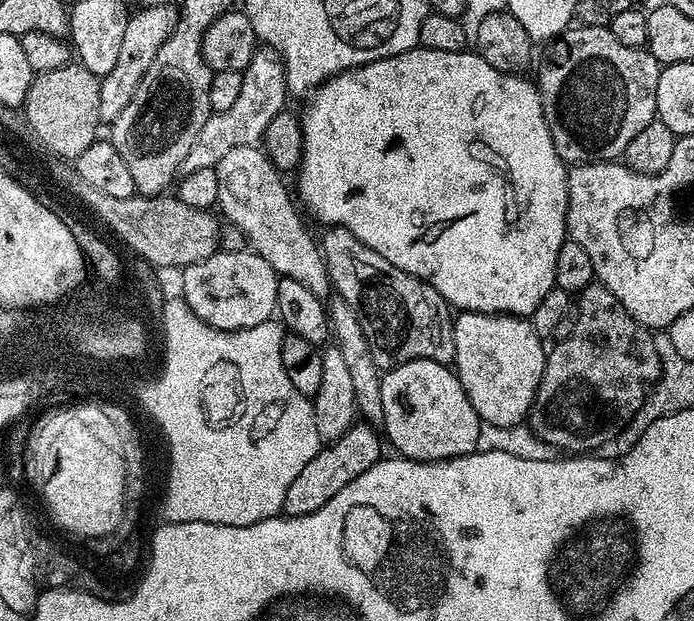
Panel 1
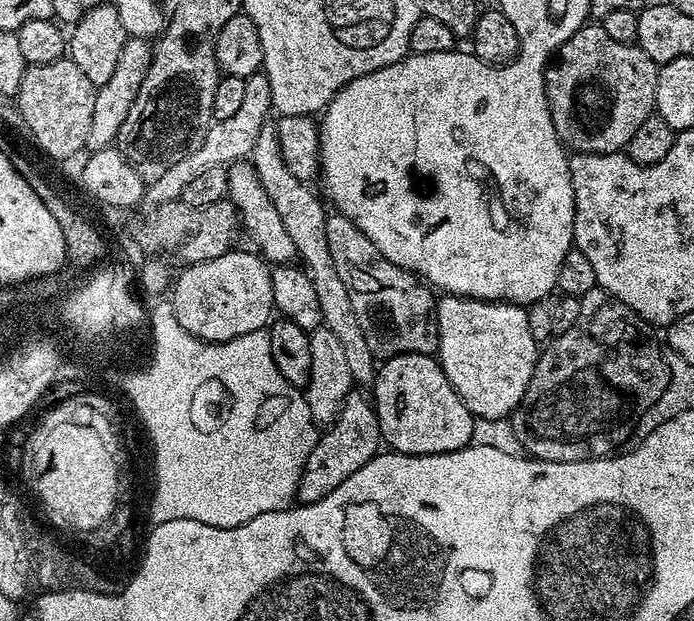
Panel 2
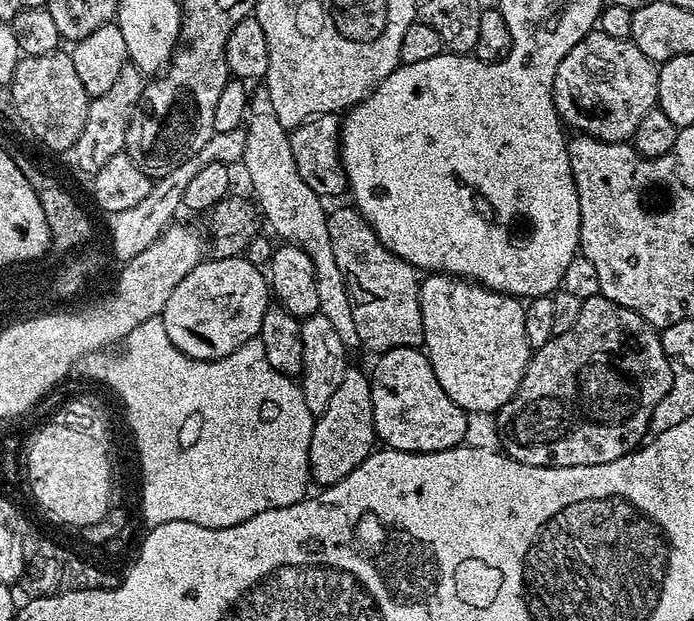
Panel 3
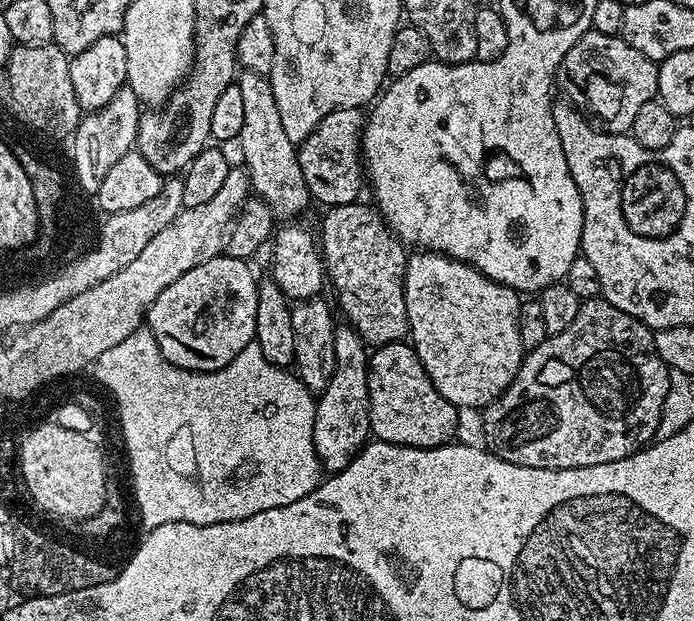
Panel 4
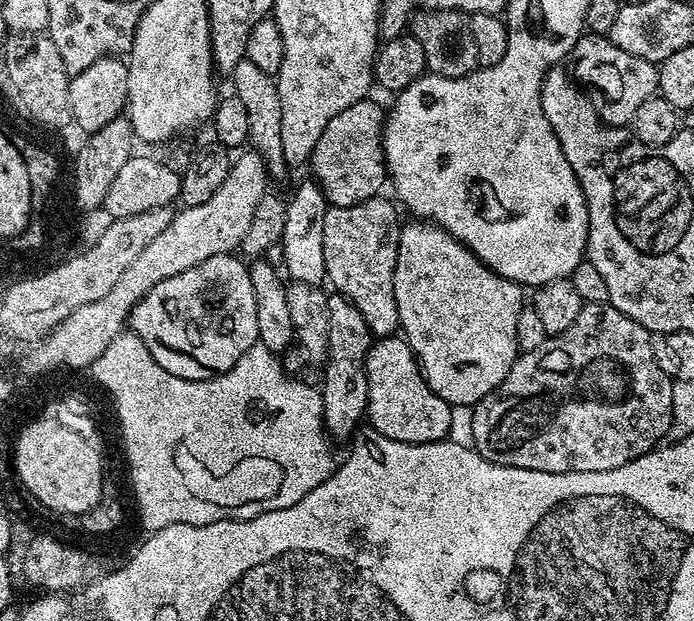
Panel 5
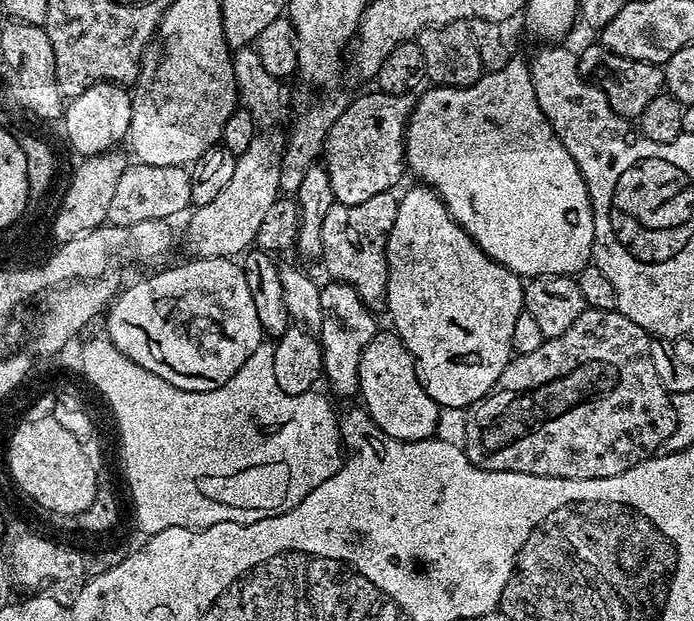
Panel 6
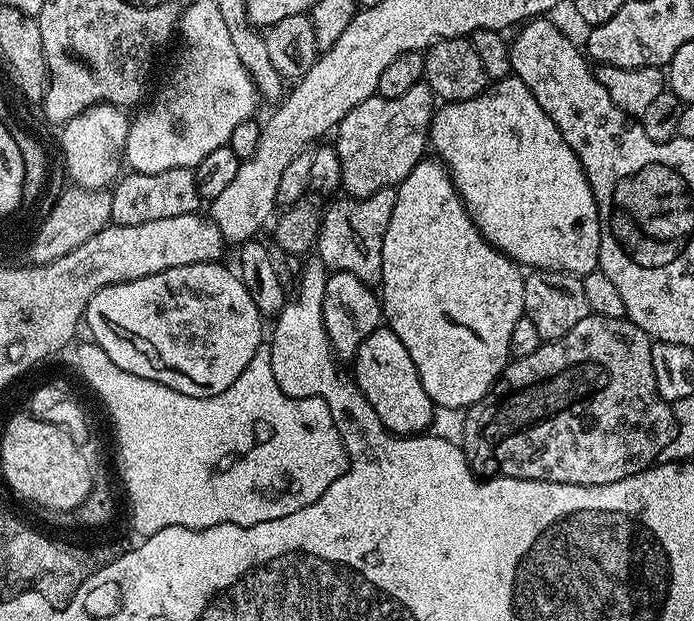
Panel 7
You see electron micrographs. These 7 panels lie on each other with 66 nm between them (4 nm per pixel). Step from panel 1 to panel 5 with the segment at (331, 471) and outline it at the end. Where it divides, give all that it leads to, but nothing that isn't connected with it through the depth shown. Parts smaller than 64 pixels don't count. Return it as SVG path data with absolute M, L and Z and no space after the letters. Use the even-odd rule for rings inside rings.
M339 294L328 298L328 358L323 365L324 384L319 385L324 411L324 430L329 437L347 441L361 427L368 410L368 379L364 363L366 354L373 346L374 337L366 326L366 318L346 297ZM360 424L360 425L359 425ZM349 435L349 436L348 436ZM348 436L348 437L347 437Z

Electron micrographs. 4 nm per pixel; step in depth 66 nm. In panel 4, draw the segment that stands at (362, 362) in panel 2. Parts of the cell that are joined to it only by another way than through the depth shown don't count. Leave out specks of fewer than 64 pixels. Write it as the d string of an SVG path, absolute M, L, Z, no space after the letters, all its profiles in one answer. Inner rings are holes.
M245 71L239 73L235 83L238 90L242 90L242 102L246 114L242 121L238 145L240 144L240 152L244 155L242 164L247 171L251 191L259 196L261 200L264 200L266 206L270 206L273 217L280 219L281 216L281 221L291 221L293 218L299 217L296 216L299 212L307 210L308 204L313 203L313 198L306 186L306 178L302 178L302 166L298 166L297 145L292 144L290 138L286 138L286 129L282 126L282 117L278 115L278 106L274 102L272 83L270 83L267 76Z

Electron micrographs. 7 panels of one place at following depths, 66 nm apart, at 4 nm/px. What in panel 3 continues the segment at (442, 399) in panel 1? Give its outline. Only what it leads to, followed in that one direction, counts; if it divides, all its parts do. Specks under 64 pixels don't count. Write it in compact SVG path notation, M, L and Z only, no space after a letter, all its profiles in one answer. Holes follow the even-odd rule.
M419 347L392 348L379 353L376 369L371 369L372 401L374 402L374 426L376 435L389 448L403 452L441 452L447 448L458 448L464 444L468 413L460 408L442 390L434 366L430 366L427 355Z

